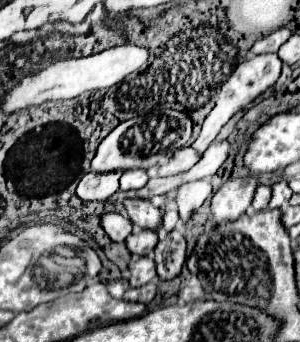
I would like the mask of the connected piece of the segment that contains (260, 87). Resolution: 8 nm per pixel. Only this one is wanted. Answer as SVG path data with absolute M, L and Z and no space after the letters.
M259 54L259 56L253 56L253 58L249 58L249 60L245 60L245 62L241 62L237 68L235 68L235 72L231 74L231 78L221 86L221 92L219 92L219 98L217 98L217 104L215 104L215 108L209 112L209 116L205 118L205 122L203 122L203 128L201 128L201 134L199 134L199 138L191 144L197 152L205 152L207 150L207 146L215 140L215 136L219 134L219 130L221 130L221 126L235 114L235 112L239 112L239 110L243 110L249 102L253 102L261 92L265 92L269 86L273 86L275 82L277 82L277 78L279 78L279 74L281 74L281 58L277 56L277 54Z

